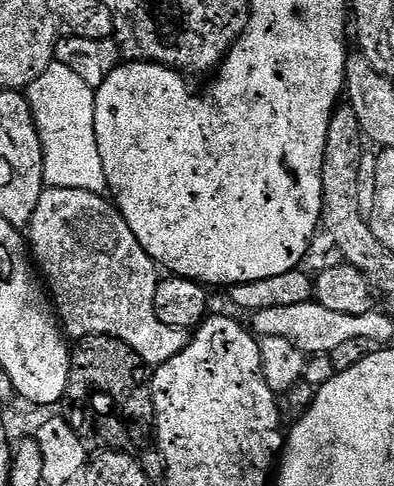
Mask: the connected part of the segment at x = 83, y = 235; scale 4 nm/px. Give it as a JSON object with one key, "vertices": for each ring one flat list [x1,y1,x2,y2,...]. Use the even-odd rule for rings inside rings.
{"vertices":[[43,188,40,203,36,203,36,211,28,226,28,249,52,298,56,316,67,338,115,337,117,341,128,343,128,347,132,347,132,351,140,355,143,366,146,367,168,363,172,355,180,355,180,351,184,351,186,344,192,340,187,330,160,323,156,315,159,266,155,265,148,251,140,247,140,239,132,235,132,227,128,227,117,205,103,194,75,189]]}

